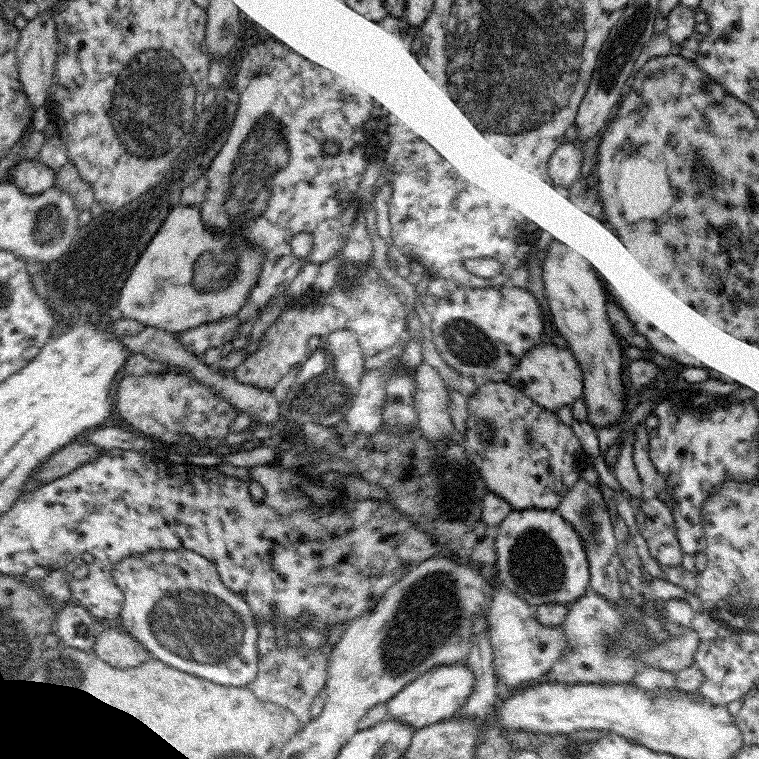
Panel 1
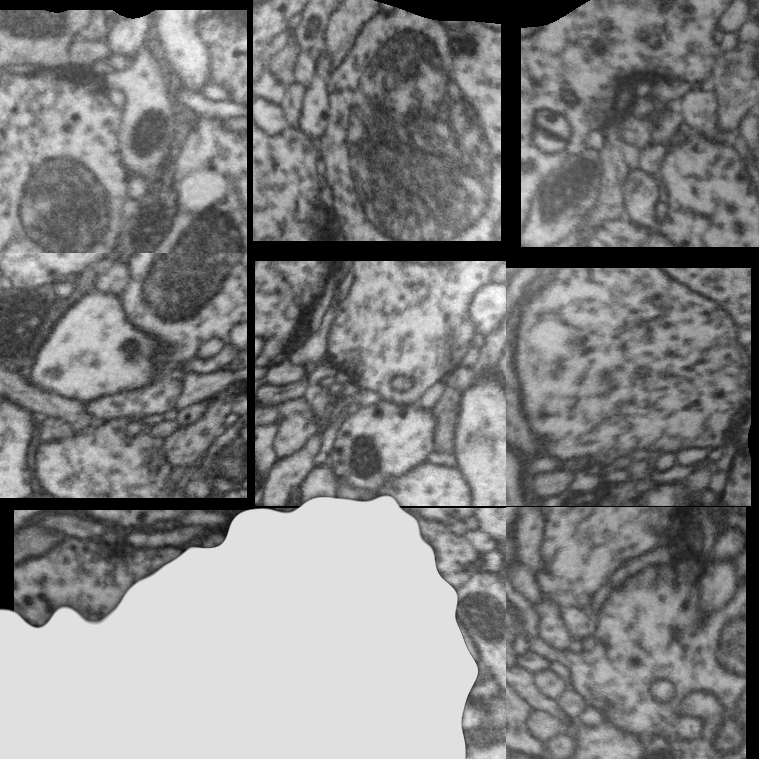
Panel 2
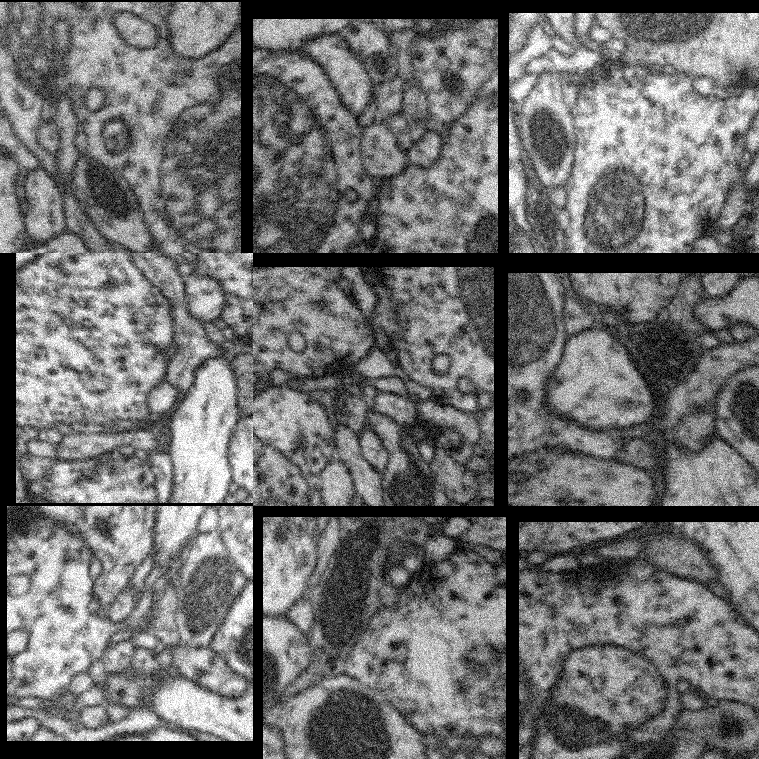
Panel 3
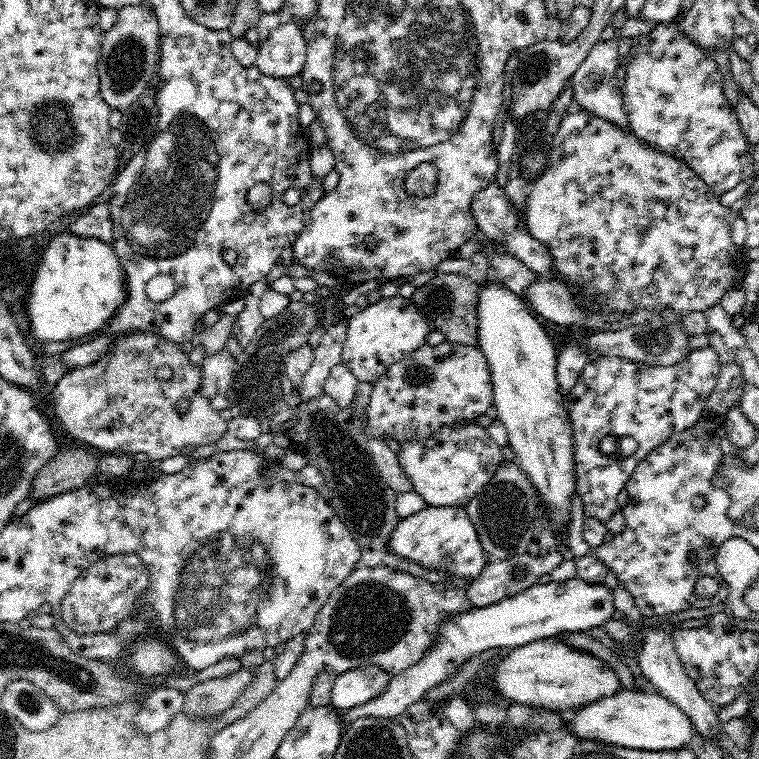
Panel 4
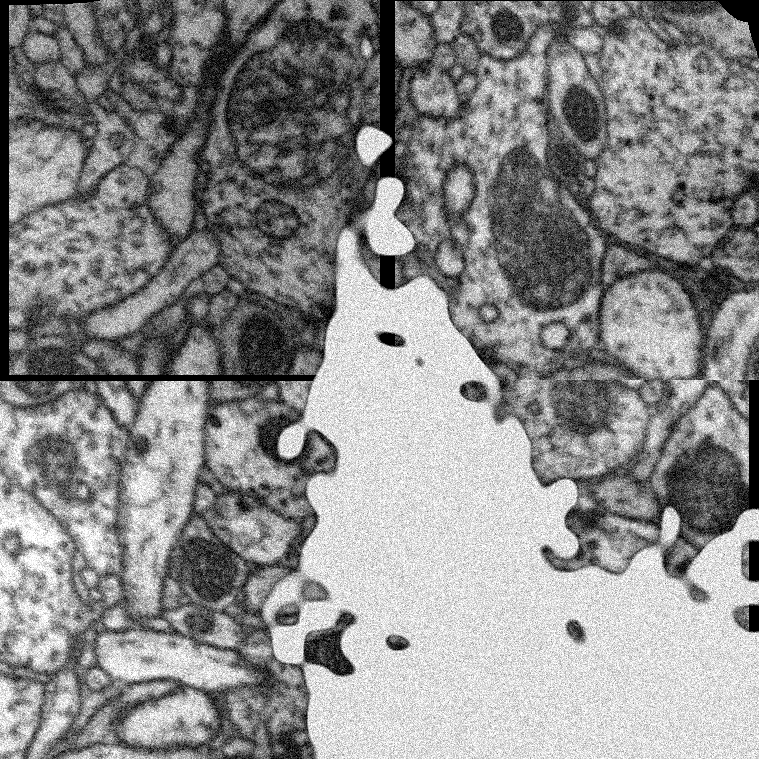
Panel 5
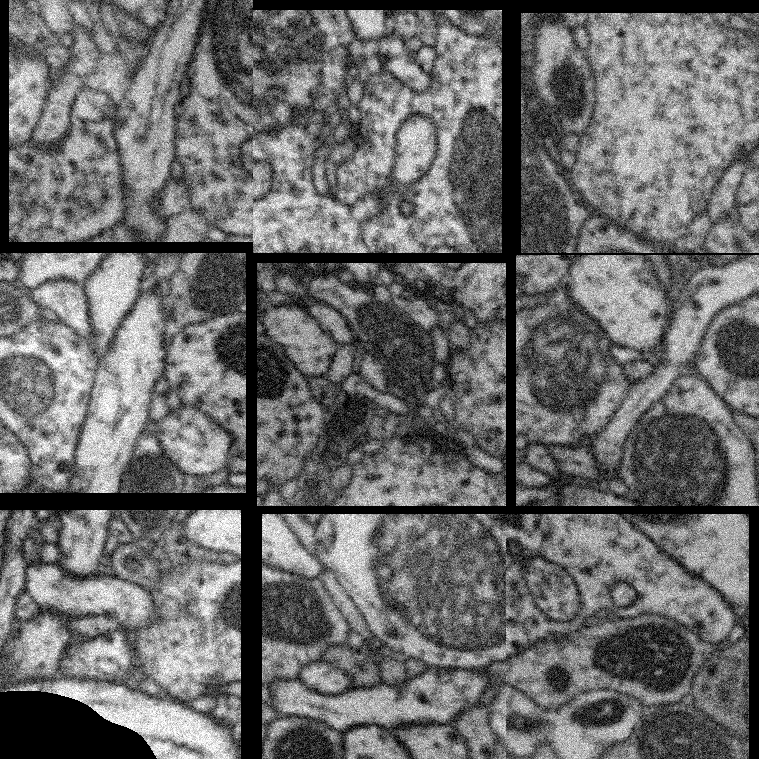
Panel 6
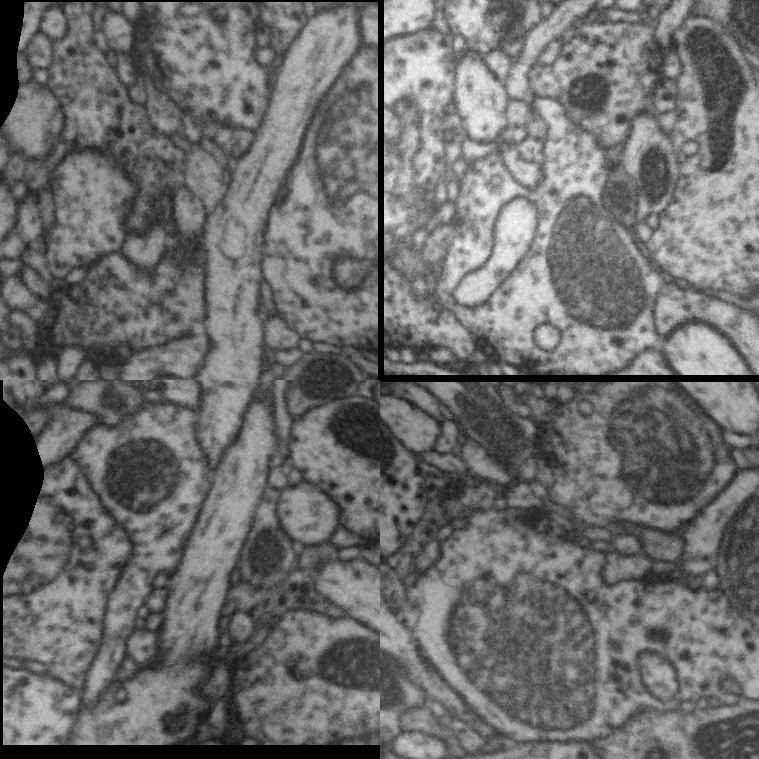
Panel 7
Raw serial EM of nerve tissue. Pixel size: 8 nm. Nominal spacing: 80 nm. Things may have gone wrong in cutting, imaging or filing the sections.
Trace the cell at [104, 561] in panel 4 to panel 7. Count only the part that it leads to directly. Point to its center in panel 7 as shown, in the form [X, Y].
[659, 677]

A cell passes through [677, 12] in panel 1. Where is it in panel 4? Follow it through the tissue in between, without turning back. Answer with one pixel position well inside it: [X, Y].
[595, 88]

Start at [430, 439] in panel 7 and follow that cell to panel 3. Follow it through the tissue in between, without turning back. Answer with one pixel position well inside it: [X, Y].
[289, 419]

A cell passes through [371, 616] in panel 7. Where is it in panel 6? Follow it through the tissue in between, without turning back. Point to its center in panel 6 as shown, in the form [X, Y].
[236, 528]

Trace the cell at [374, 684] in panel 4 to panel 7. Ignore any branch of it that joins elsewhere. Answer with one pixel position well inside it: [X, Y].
[416, 747]

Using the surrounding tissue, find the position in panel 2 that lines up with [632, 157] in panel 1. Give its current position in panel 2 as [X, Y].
[548, 310]

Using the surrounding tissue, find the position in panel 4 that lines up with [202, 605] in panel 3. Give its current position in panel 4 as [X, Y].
[509, 524]

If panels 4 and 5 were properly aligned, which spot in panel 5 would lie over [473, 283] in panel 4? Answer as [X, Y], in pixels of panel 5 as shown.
[228, 313]

